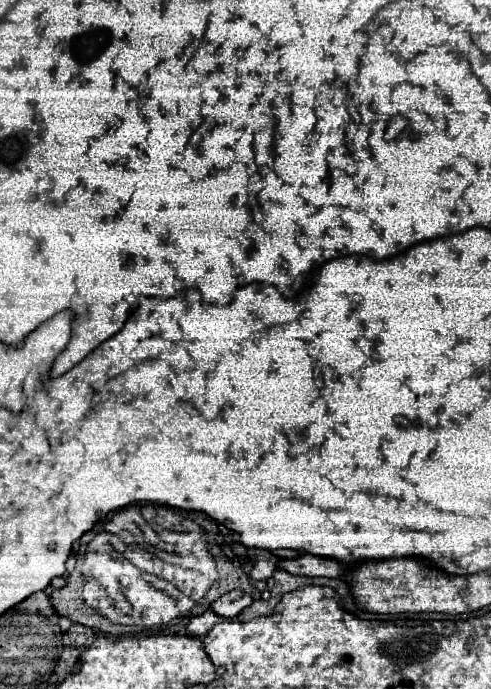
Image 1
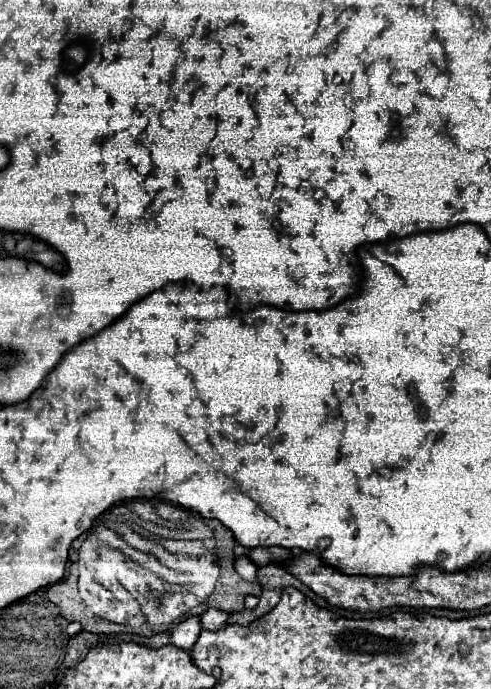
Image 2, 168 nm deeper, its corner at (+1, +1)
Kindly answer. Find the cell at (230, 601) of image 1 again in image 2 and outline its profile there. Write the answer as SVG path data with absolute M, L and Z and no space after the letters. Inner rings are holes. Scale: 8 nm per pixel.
M207 609L201 615L201 627L207 629L207 631L217 631L217 629L221 629L227 623L227 617L229 615L219 611L219 609Z

